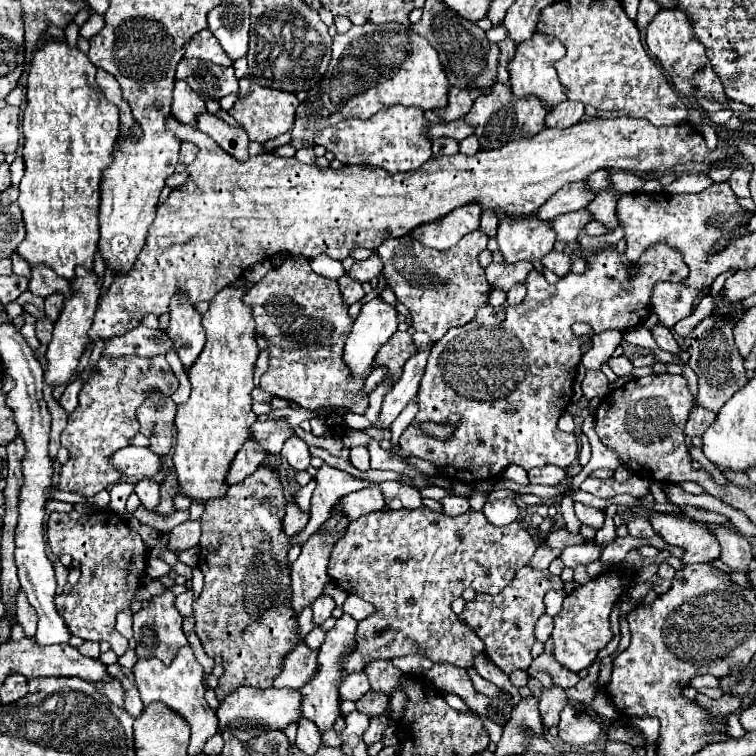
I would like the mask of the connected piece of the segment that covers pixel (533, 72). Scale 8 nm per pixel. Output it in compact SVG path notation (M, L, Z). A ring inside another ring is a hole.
M532 35L532 39L520 43L516 47L516 57L512 59L512 63L508 65L510 69L510 81L512 81L512 93L516 99L520 97L528 97L534 95L538 97L544 105L548 105L550 109L554 109L558 103L566 101L566 89L562 87L554 63L564 55L564 45L558 39L546 37L546 35Z

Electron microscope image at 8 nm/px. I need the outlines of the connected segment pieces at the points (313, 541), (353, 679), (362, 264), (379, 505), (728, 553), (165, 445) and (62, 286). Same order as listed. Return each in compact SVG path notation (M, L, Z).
M332 515L330 521L326 521L322 525L322 529L318 533L314 533L304 545L302 545L302 553L300 557L292 563L292 583L290 583L290 589L292 589L292 597L290 597L290 603L292 603L292 609L296 611L296 615L302 613L304 607L308 607L312 601L316 601L320 595L322 595L322 589L332 583L332 579L328 577L328 571L326 571L326 565L328 565L328 555L336 543L336 539L340 539L340 535L344 533L348 521L340 515Z
M350 673L340 683L340 697L342 699L358 701L368 691L370 691L370 683L364 673Z
M374 253L372 259L356 261L356 263L346 271L346 275L348 275L350 279L354 279L354 281L360 281L360 283L378 277L378 275L380 275L380 259L378 259L378 255Z
M368 487L368 489L360 489L354 493L344 495L342 499L338 499L334 503L334 507L330 509L330 513L338 513L344 515L348 521L356 521L358 517L384 509L384 499L382 499L382 491L378 487Z
M710 525L714 535L718 537L718 543L722 547L720 559L736 573L748 573L748 563L752 561L752 549L750 543L734 533L732 529L724 529L720 525Z
M152 389L136 409L140 433L150 439L148 449L156 455L166 455L174 445L174 415L176 403L156 389Z
M46 265L31 267L31 278L28 289L32 294L42 298L46 298L48 295L52 295L52 293L62 293L64 299L70 299L74 295L70 283L66 279L60 279Z

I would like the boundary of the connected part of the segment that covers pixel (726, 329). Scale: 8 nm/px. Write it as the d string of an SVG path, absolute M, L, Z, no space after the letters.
M706 317L686 339L686 351L690 353L688 365L696 371L698 375L698 405L718 413L720 407L748 383L744 363L734 347L734 337L732 337L732 321L726 319L716 319L716 317Z

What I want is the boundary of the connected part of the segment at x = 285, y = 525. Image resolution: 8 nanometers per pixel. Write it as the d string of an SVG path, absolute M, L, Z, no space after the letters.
M290 501L286 505L286 515L284 515L284 521L282 521L282 529L284 529L284 533L288 537L292 537L292 535L300 533L306 527L308 519L310 519L310 515L304 513L304 511L300 511L300 507Z

